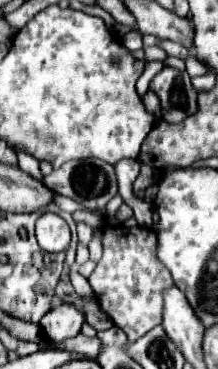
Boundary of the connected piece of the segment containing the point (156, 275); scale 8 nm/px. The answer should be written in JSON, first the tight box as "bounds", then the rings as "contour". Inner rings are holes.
{"bounds":[88,219,172,339],"contour":[[[98,219],[94,235],[102,239],[102,259],[88,277],[90,287],[96,293],[100,309],[118,325],[128,339],[138,339],[148,333],[152,327],[162,323],[164,299],[162,293],[170,289],[172,277],[156,257],[156,233],[146,227],[126,227],[126,225],[108,225],[104,219]]]}

